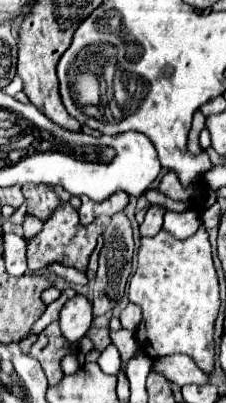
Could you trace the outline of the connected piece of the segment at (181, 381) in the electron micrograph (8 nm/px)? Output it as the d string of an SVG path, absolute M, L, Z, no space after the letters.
M171 355L159 361L157 367L171 383L183 387L185 383L209 383L209 375L205 375L191 357L187 355Z

